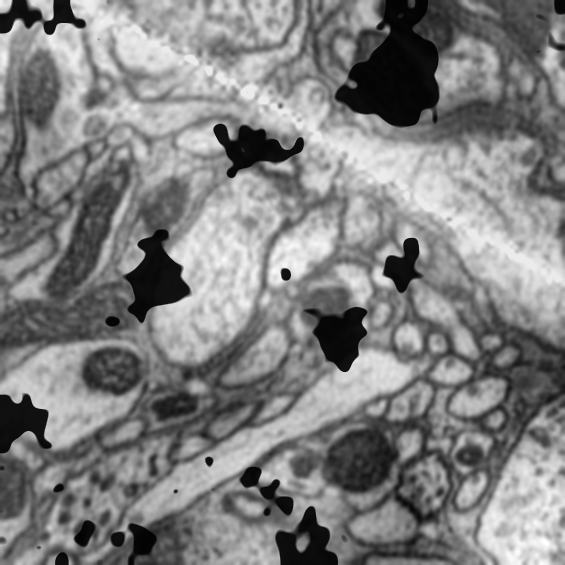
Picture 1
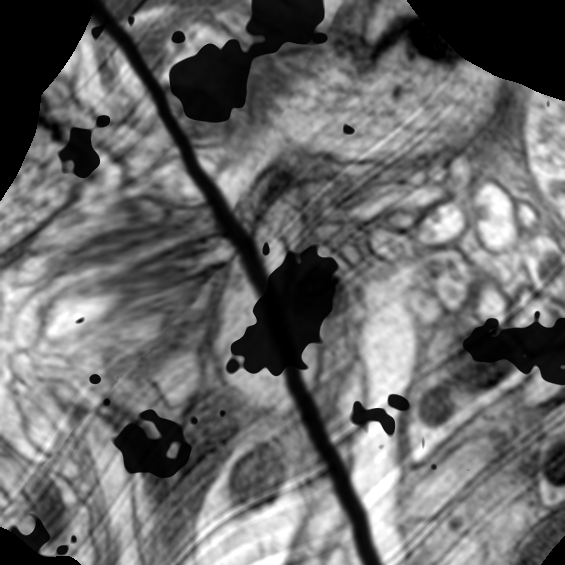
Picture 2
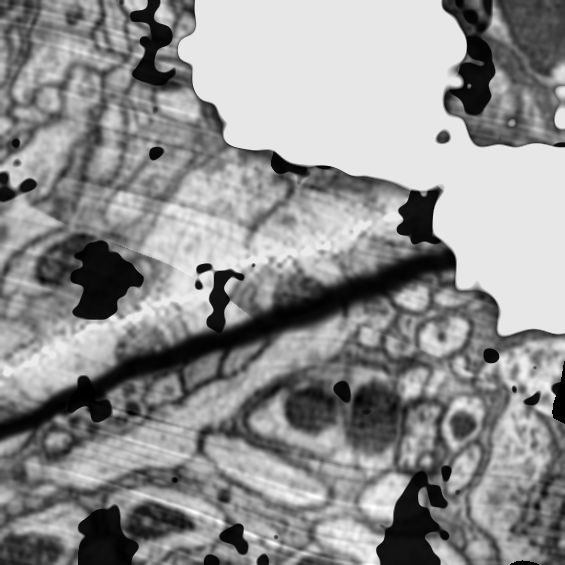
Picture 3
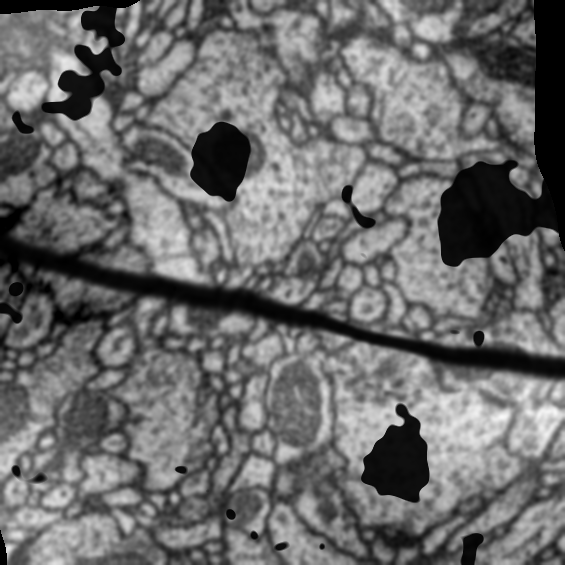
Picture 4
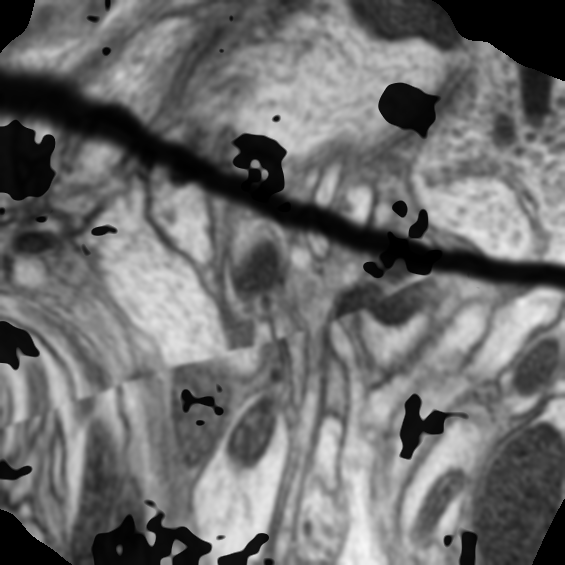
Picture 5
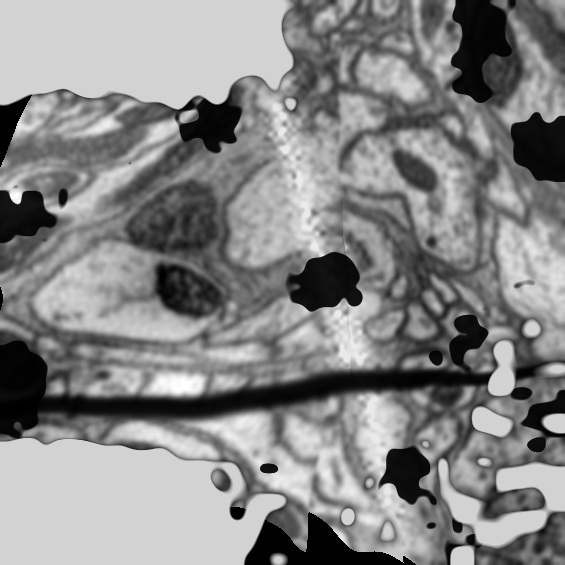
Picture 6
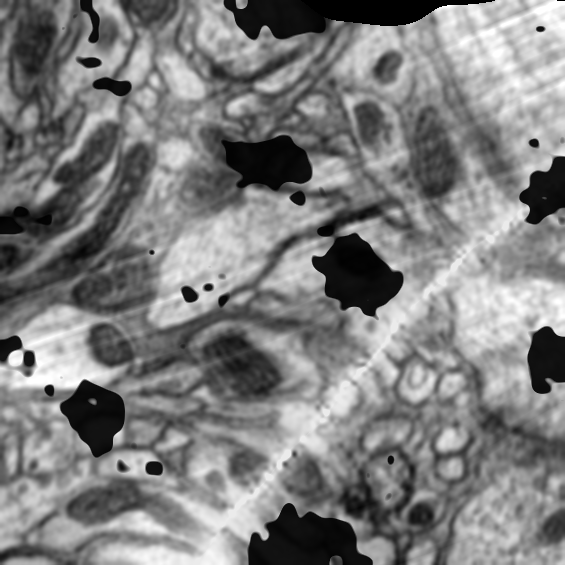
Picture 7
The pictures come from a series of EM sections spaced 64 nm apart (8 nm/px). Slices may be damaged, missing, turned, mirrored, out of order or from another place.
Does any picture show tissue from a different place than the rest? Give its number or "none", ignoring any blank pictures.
4

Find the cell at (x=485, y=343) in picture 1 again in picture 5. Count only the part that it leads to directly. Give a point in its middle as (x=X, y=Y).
(x=310, y=181)

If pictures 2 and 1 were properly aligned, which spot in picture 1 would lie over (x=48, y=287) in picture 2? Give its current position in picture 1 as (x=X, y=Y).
(x=223, y=106)

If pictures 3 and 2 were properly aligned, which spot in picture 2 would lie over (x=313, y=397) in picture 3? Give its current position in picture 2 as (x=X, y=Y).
(x=432, y=395)

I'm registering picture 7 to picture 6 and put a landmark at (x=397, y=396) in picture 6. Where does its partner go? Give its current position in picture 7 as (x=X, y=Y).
(x=378, y=531)

